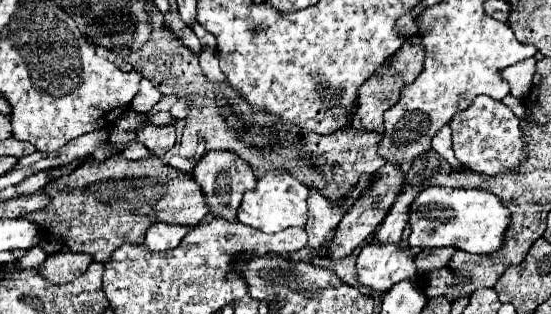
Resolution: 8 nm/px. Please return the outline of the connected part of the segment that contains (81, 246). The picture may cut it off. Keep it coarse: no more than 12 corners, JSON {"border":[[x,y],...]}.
{"border":[[155,156],[85,160],[29,214],[101,264],[155,222],[209,214]]}

